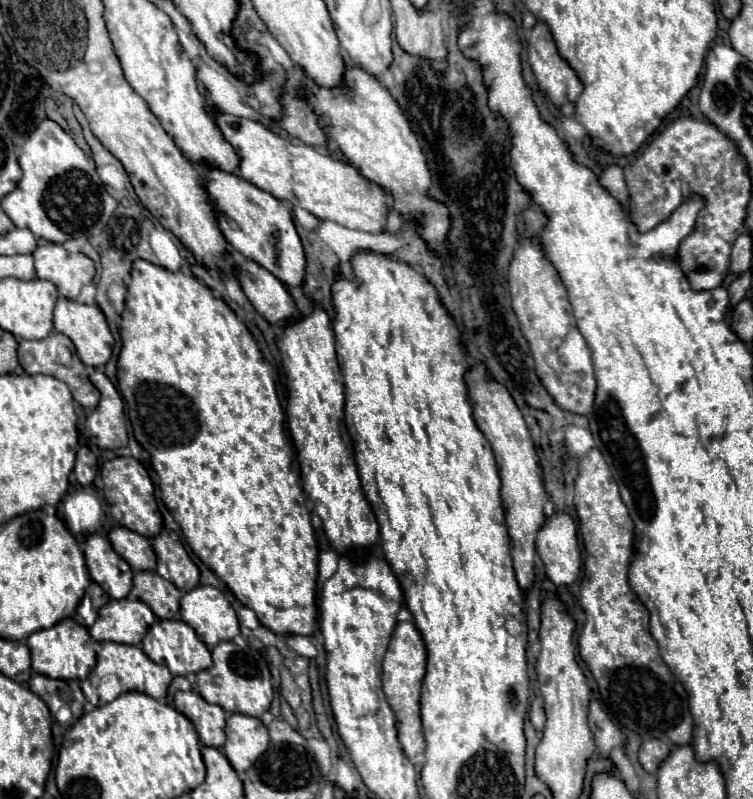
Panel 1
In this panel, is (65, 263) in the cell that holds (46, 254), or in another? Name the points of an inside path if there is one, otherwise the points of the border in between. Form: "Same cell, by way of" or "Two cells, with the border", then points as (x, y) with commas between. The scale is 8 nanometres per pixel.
Same cell, by way of (53, 262)

